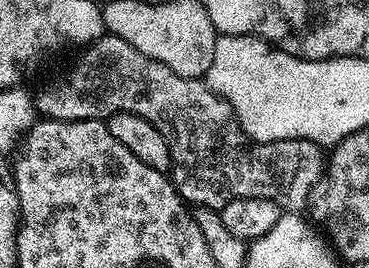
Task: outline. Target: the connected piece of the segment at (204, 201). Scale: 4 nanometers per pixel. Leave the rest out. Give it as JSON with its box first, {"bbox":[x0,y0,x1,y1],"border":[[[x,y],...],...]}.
{"bbox":[36,33,323,212],"border":[[[104,33],[96,42],[84,47],[77,66],[69,70],[66,78],[61,78],[57,86],[36,97],[36,111],[46,119],[59,121],[75,121],[77,119],[108,120],[113,114],[131,112],[135,116],[143,116],[169,142],[173,152],[173,169],[171,182],[176,193],[185,199],[186,203],[206,210],[220,211],[231,200],[236,198],[266,198],[275,200],[282,211],[301,212],[306,209],[309,193],[323,173],[323,150],[314,142],[302,138],[295,140],[279,140],[278,142],[255,142],[245,135],[245,130],[239,120],[233,115],[231,104],[223,100],[200,78],[179,76],[171,68],[151,56],[139,52],[123,40],[119,35]]]}

